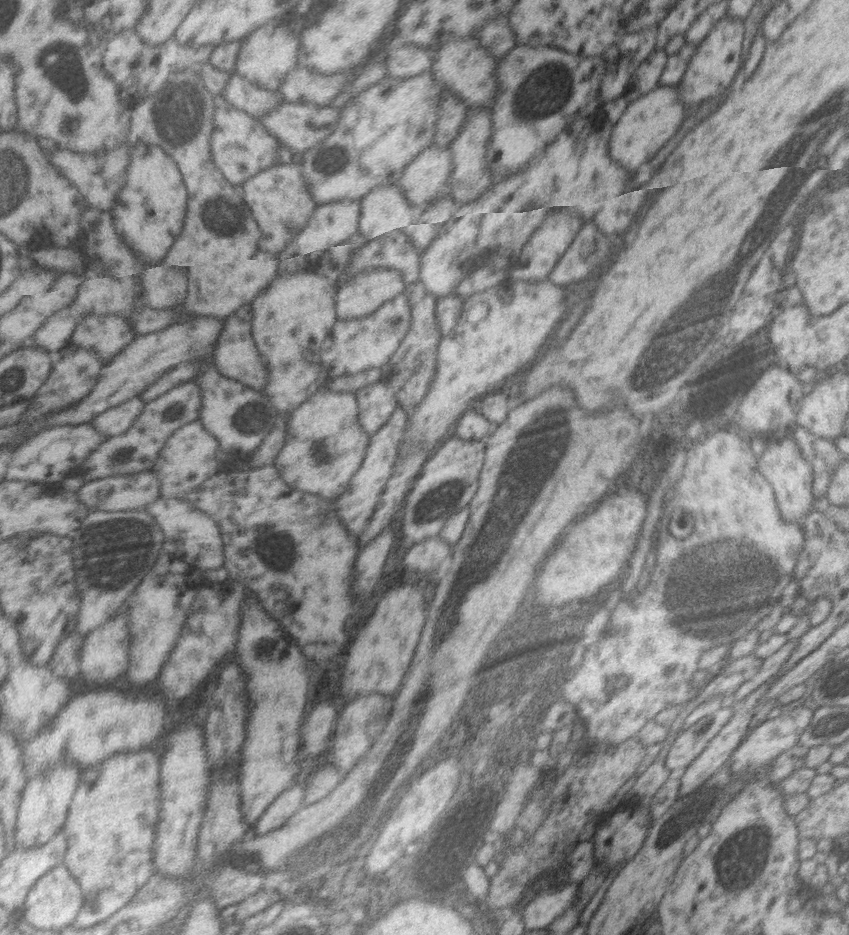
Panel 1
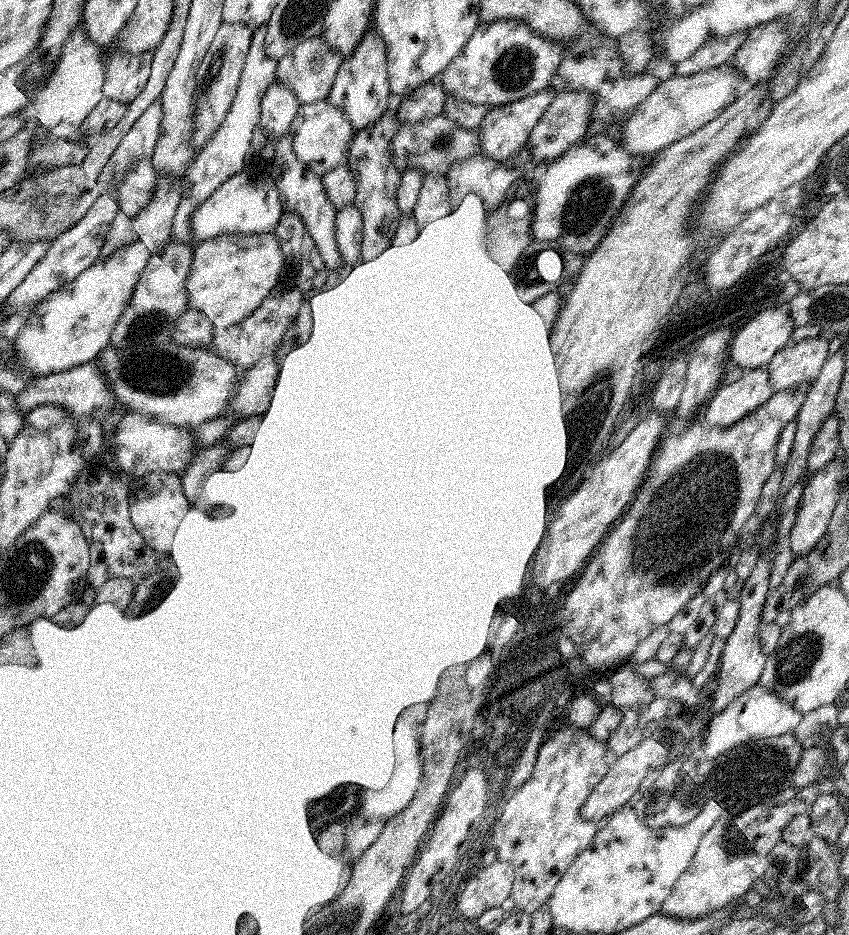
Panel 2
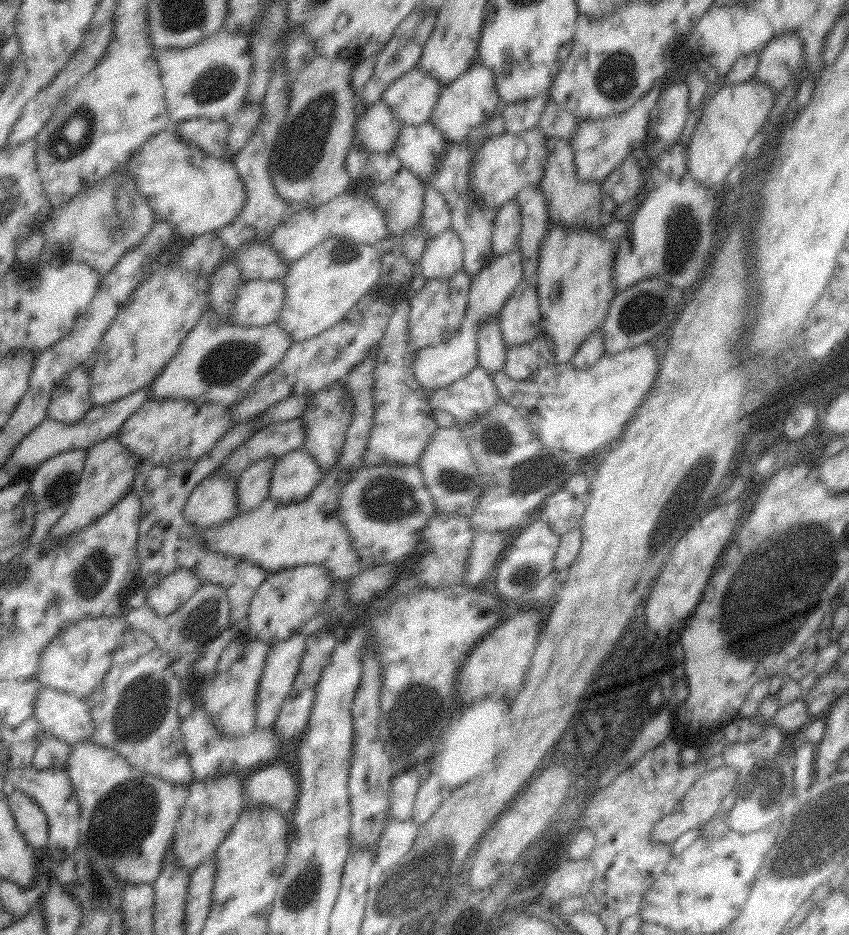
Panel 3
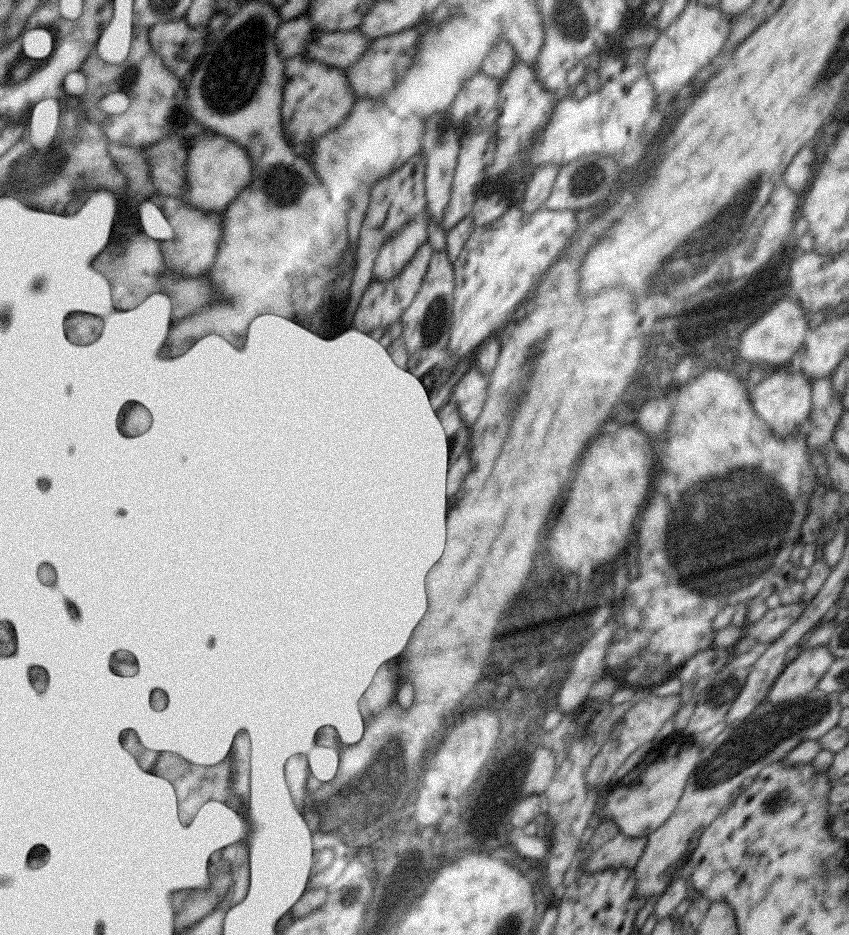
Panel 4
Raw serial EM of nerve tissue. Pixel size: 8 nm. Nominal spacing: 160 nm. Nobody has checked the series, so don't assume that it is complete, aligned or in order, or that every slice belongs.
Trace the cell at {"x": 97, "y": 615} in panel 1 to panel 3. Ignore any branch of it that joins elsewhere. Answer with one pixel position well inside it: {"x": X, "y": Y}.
{"x": 185, "y": 635}

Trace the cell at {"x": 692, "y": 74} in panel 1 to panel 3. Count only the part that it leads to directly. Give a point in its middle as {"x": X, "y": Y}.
{"x": 780, "y": 63}

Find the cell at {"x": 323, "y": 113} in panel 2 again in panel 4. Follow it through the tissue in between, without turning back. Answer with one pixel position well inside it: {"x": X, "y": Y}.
{"x": 343, "y": 48}

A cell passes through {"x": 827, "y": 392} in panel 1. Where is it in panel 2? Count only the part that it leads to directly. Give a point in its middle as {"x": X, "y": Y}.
{"x": 799, "y": 361}

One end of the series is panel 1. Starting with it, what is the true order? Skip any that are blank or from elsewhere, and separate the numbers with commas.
1, 4, 3, 2

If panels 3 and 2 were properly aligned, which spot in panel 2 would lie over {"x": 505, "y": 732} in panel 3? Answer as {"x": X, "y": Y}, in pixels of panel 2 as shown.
{"x": 412, "y": 761}

